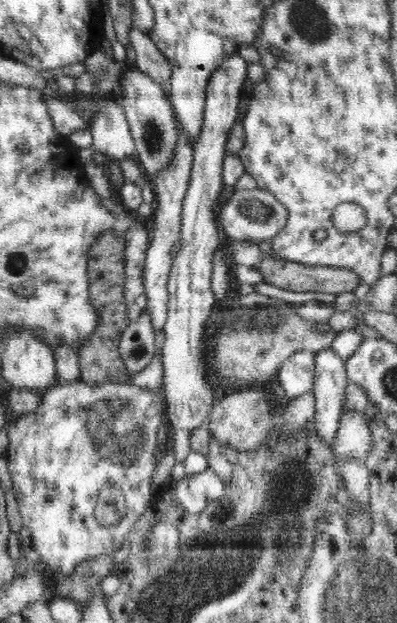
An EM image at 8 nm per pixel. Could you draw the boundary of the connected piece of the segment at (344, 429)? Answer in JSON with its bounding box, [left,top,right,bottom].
[332,412,374,458]

